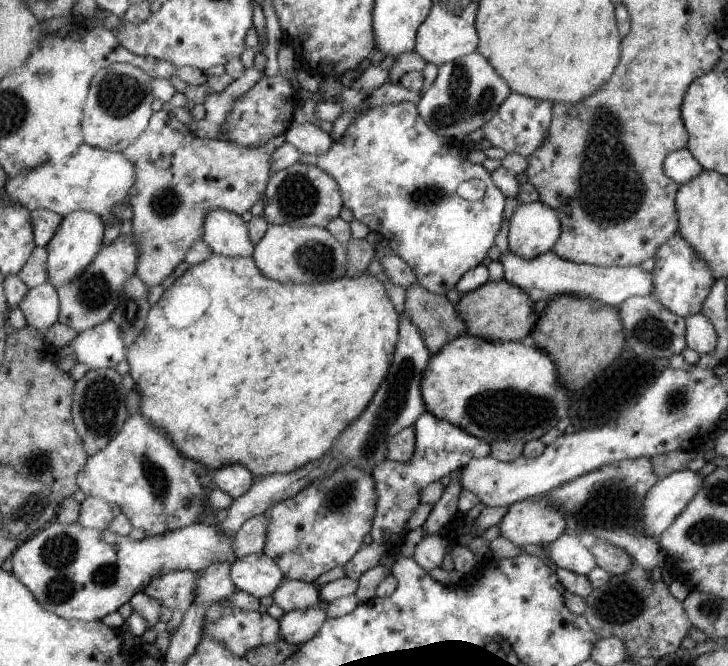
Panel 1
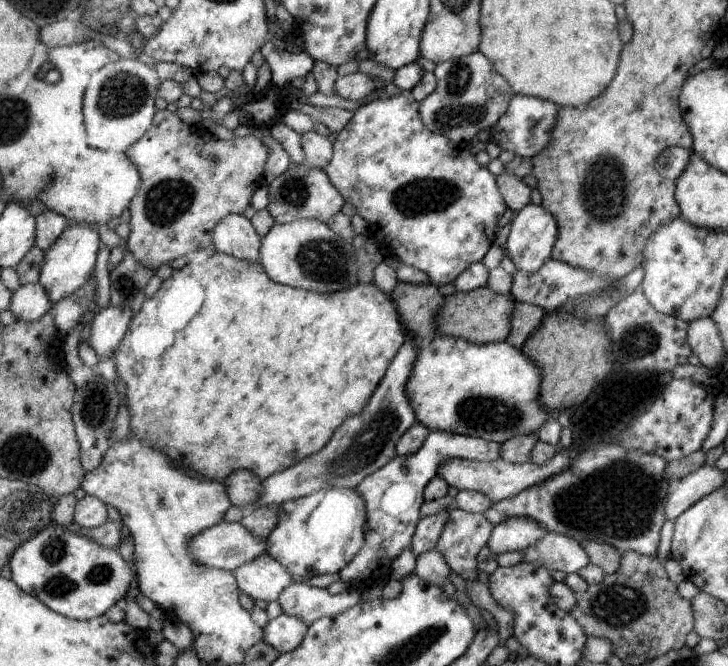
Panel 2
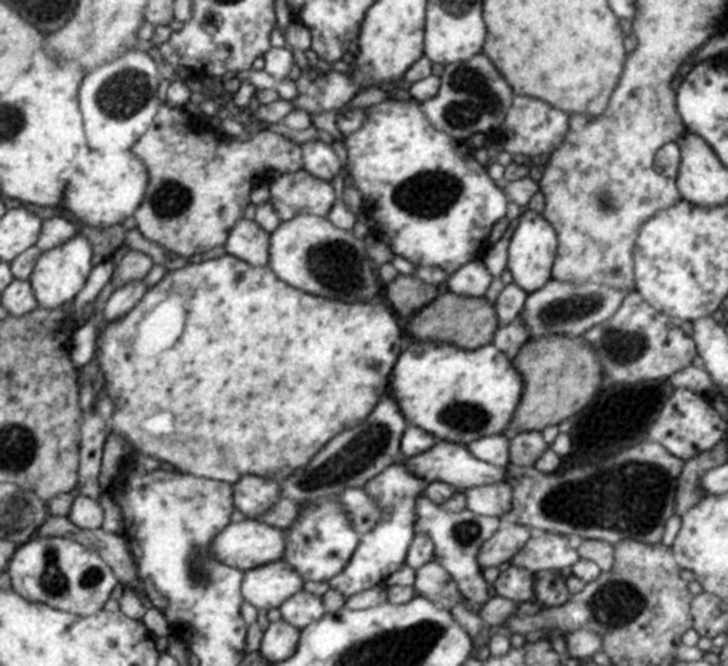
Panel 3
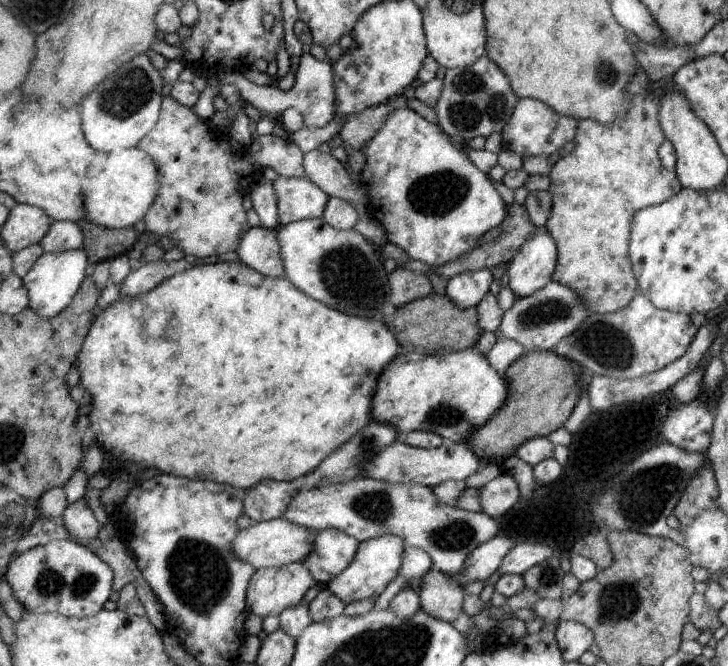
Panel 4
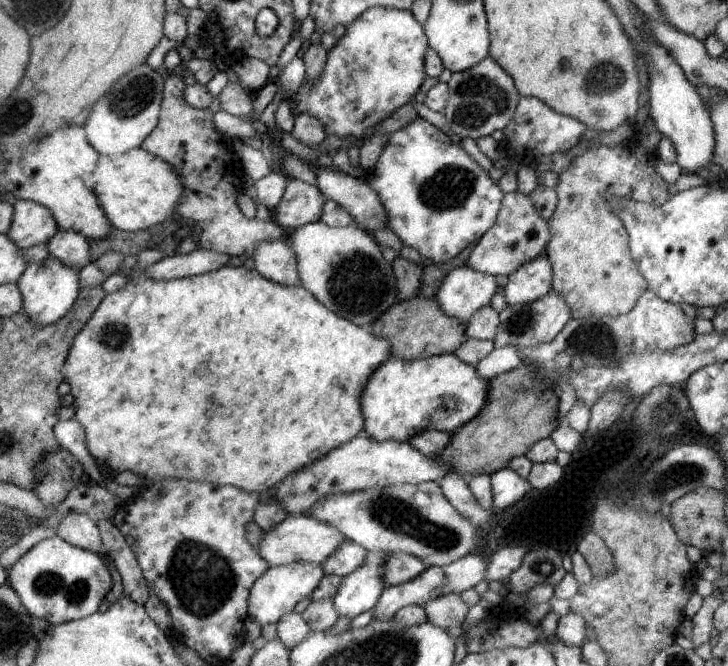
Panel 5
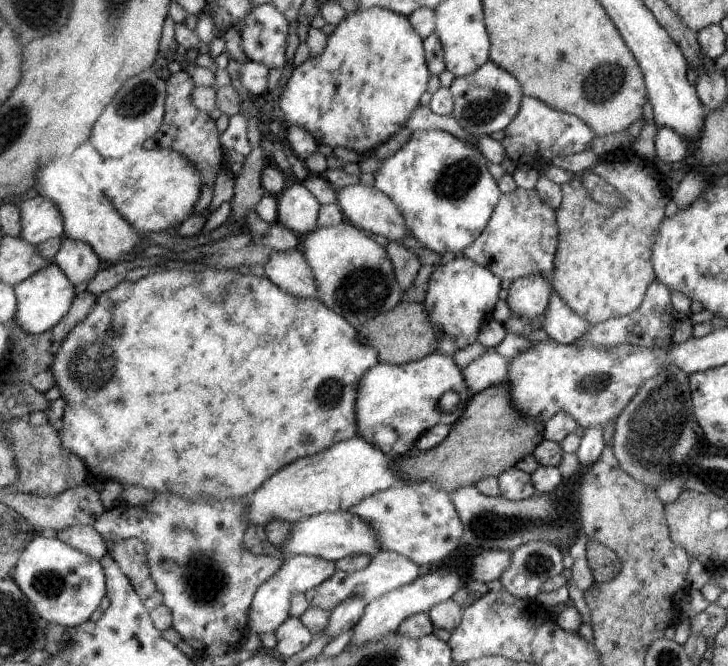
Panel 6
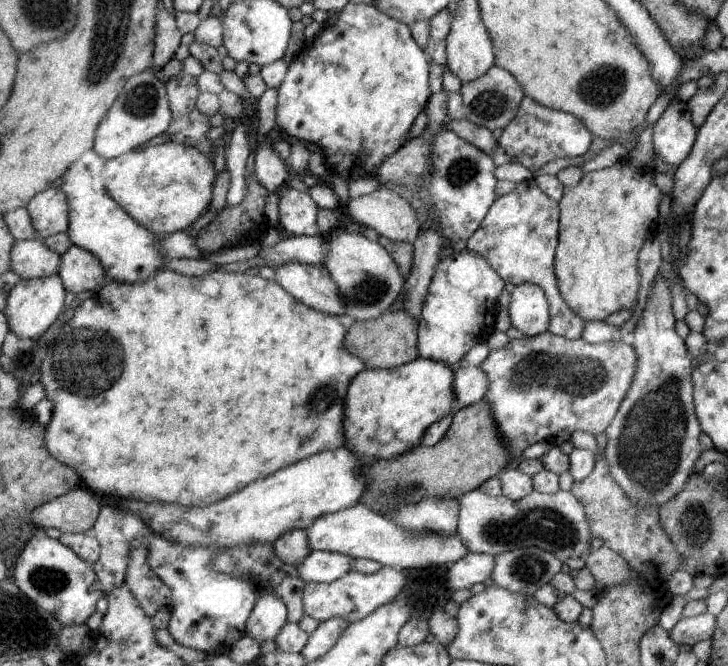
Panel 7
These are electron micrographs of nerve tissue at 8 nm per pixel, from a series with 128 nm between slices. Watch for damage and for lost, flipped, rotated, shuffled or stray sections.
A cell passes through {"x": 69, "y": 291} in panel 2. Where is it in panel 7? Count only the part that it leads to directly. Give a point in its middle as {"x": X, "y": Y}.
{"x": 32, "y": 305}

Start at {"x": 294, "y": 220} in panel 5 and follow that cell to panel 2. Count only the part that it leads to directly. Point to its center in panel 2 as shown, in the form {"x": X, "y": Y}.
{"x": 302, "y": 192}

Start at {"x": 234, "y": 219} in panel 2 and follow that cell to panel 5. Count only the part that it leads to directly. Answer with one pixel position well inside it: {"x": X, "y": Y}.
{"x": 275, "y": 261}

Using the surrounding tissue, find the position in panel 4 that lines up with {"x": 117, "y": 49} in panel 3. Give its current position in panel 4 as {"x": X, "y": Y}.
{"x": 117, "y": 49}

